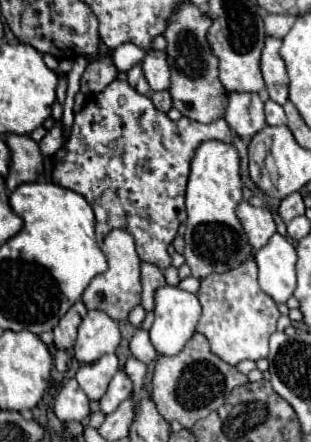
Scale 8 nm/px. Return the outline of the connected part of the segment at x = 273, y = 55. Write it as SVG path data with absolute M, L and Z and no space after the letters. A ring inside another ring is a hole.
M267 37L261 55L261 71L269 97L279 105L283 105L289 99L289 77L285 71L285 63L279 55L279 49L281 49L281 39Z

